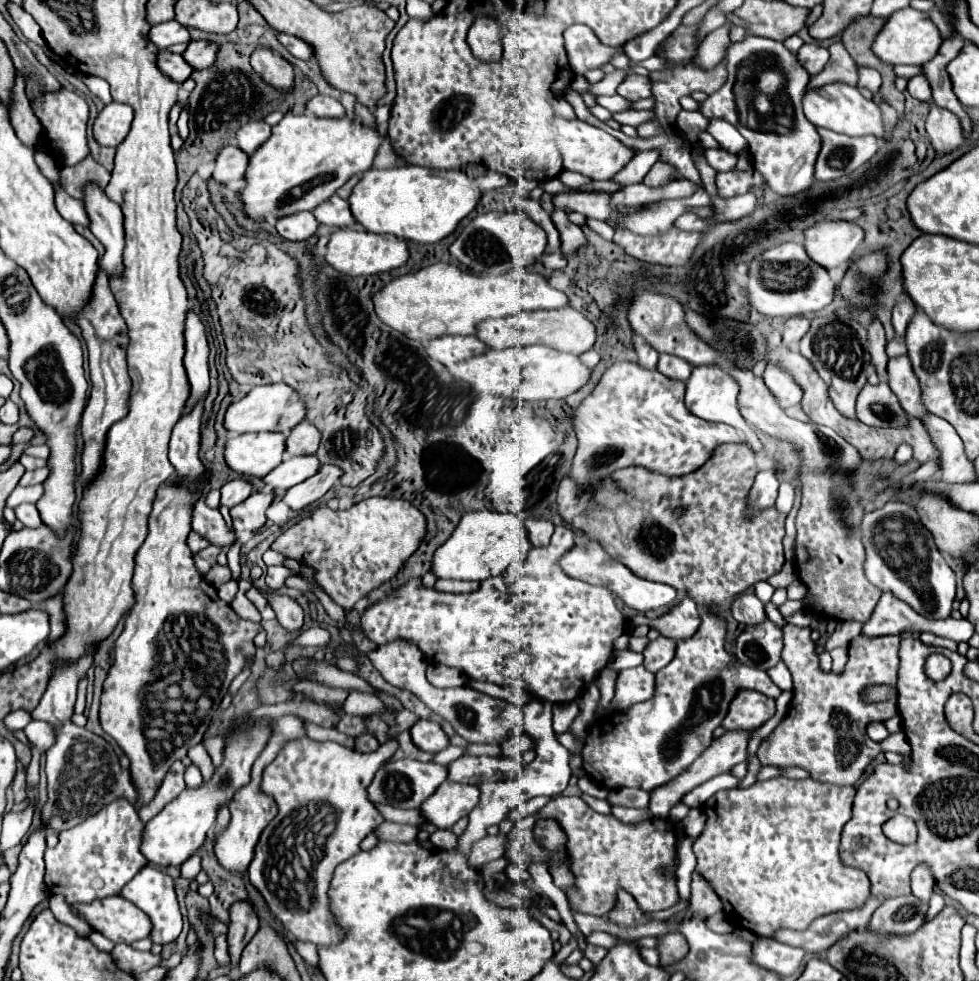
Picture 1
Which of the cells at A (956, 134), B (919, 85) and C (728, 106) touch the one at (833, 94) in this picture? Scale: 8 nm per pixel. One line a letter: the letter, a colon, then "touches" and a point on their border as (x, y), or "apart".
A: apart
B: apart
C: touches (802, 109)

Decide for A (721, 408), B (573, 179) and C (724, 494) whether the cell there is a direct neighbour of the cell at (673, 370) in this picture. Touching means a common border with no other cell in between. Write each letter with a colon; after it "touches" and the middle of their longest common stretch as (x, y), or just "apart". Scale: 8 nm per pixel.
A: touches (690, 374)
B: apart
C: apart

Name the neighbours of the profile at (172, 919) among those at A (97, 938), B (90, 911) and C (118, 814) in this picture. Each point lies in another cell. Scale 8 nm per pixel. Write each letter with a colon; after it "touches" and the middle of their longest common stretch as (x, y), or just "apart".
A: apart
B: touches (140, 910)
C: touches (132, 877)

